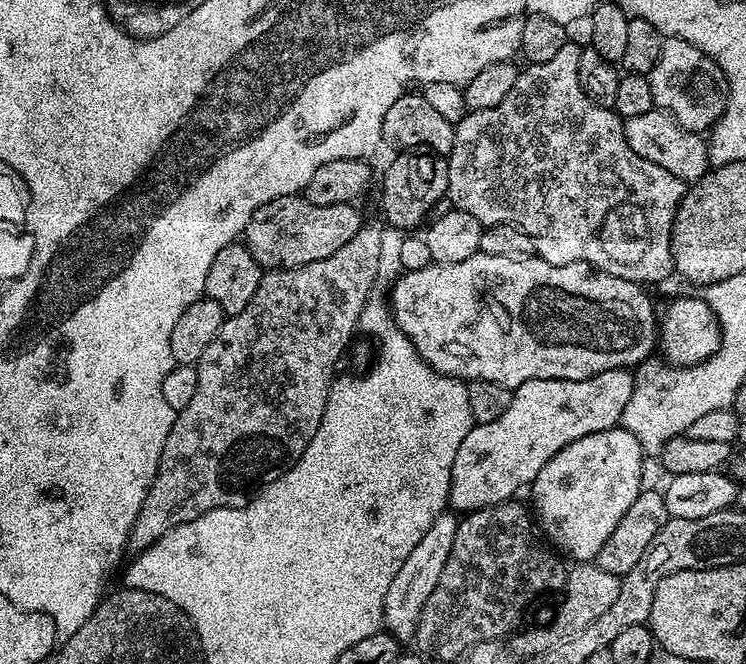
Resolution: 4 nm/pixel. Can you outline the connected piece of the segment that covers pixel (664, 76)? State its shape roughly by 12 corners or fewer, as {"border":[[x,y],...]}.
{"border":[[665,39],[647,78],[655,107],[707,133],[724,114],[722,70]]}

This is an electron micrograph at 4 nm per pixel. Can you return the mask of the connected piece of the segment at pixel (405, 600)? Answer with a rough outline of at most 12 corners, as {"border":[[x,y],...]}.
{"border":[[434,518],[386,590],[383,625],[415,639],[460,520]]}

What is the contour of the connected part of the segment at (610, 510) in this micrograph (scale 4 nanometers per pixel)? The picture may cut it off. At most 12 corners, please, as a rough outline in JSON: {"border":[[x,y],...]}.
{"border":[[623,426],[558,450],[530,485],[543,535],[595,561],[645,487]]}

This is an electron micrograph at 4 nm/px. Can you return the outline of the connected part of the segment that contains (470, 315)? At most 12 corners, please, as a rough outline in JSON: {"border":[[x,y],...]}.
{"border":[[477,251],[390,307],[435,372],[515,390],[632,370],[641,285]]}

